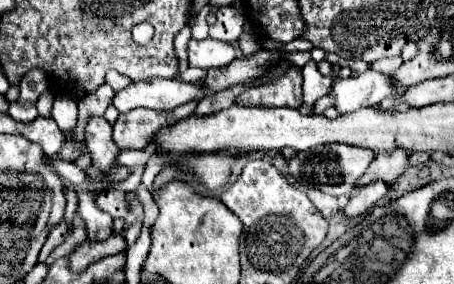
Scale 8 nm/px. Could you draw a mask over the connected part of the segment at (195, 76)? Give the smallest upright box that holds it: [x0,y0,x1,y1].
[177,67,207,83]

